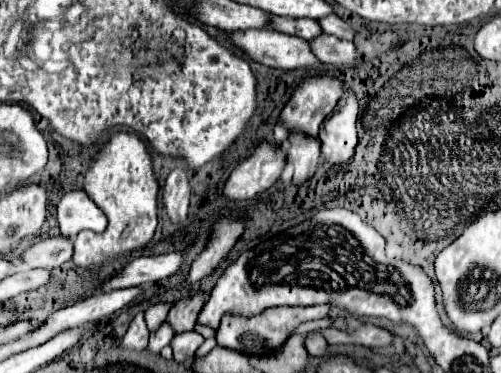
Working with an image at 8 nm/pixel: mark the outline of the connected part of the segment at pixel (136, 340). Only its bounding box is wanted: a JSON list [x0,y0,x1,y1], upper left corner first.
[122,310,148,350]

